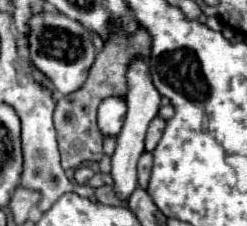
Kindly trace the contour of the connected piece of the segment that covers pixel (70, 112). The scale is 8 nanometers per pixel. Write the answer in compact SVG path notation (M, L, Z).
M142 25L132 35L126 35L122 31L112 31L104 39L104 45L102 45L102 49L96 55L96 61L90 67L90 75L88 75L86 83L78 91L62 97L56 103L54 125L56 125L56 133L58 133L58 147L60 147L62 167L64 169L70 169L70 167L76 169L84 161L100 161L104 157L102 145L104 145L106 137L102 135L102 131L98 129L98 123L96 123L98 105L106 97L122 97L122 99L126 99L126 93L128 93L126 71L136 59L148 59L150 49L152 49L150 33L146 33L146 27L142 27Z

